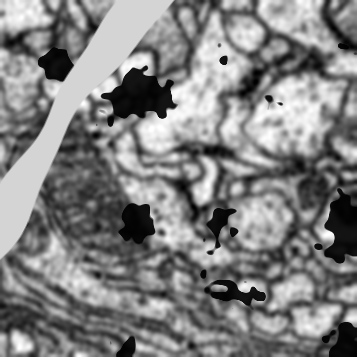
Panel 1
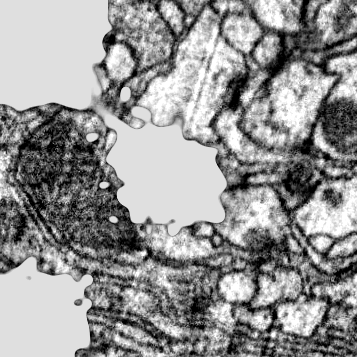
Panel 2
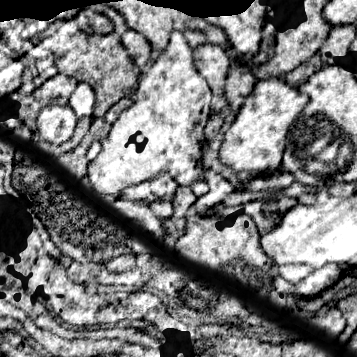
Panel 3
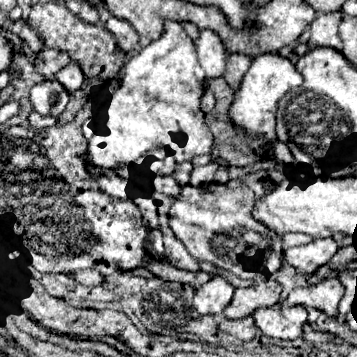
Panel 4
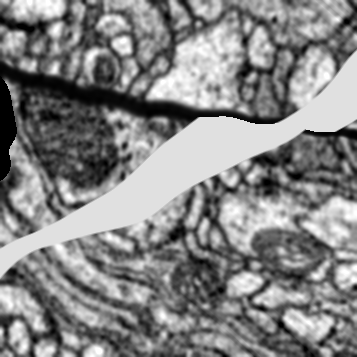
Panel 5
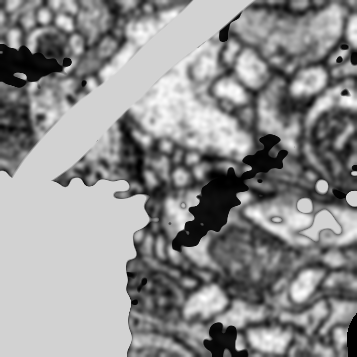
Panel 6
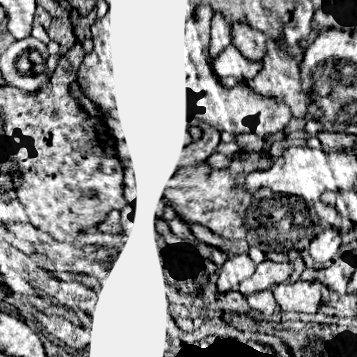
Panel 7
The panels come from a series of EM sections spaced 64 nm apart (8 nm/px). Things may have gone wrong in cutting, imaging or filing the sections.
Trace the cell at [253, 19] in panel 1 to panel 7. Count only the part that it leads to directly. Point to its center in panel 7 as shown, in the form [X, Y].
[251, 43]

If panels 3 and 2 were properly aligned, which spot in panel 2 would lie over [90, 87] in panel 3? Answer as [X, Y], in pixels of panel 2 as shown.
[122, 49]

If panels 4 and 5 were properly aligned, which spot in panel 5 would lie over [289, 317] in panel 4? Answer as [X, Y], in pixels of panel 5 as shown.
[319, 318]

